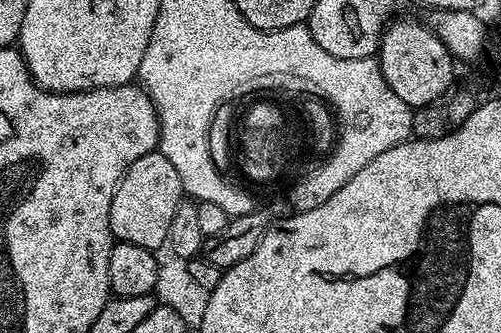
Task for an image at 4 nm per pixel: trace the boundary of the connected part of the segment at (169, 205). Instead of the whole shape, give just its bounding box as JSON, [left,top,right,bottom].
[109,152,184,250]

